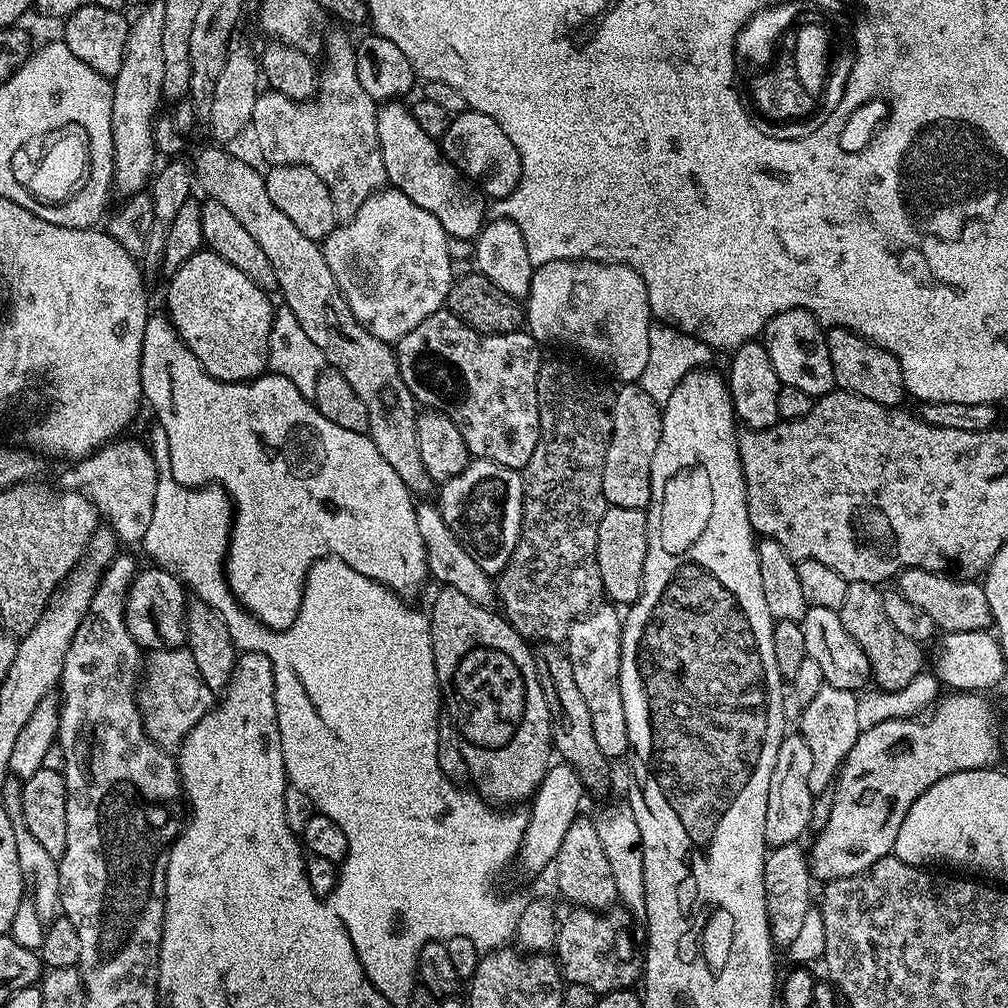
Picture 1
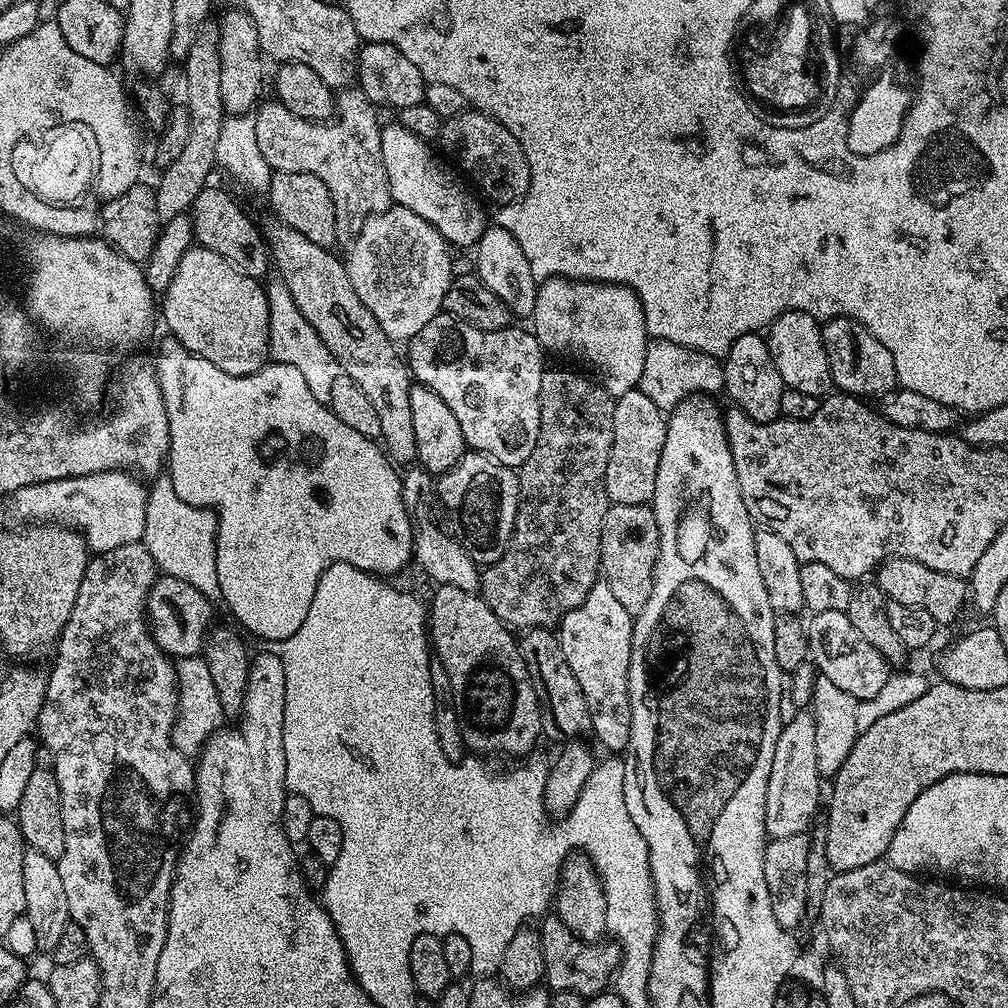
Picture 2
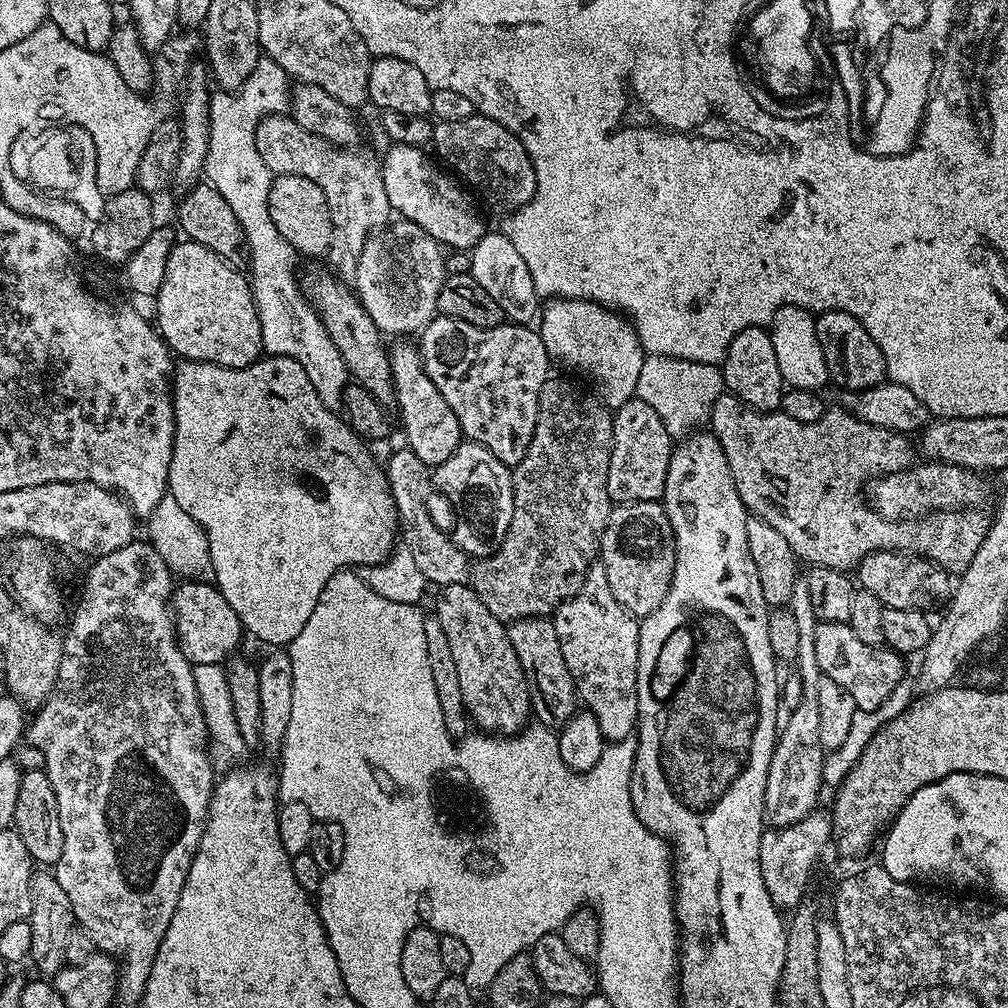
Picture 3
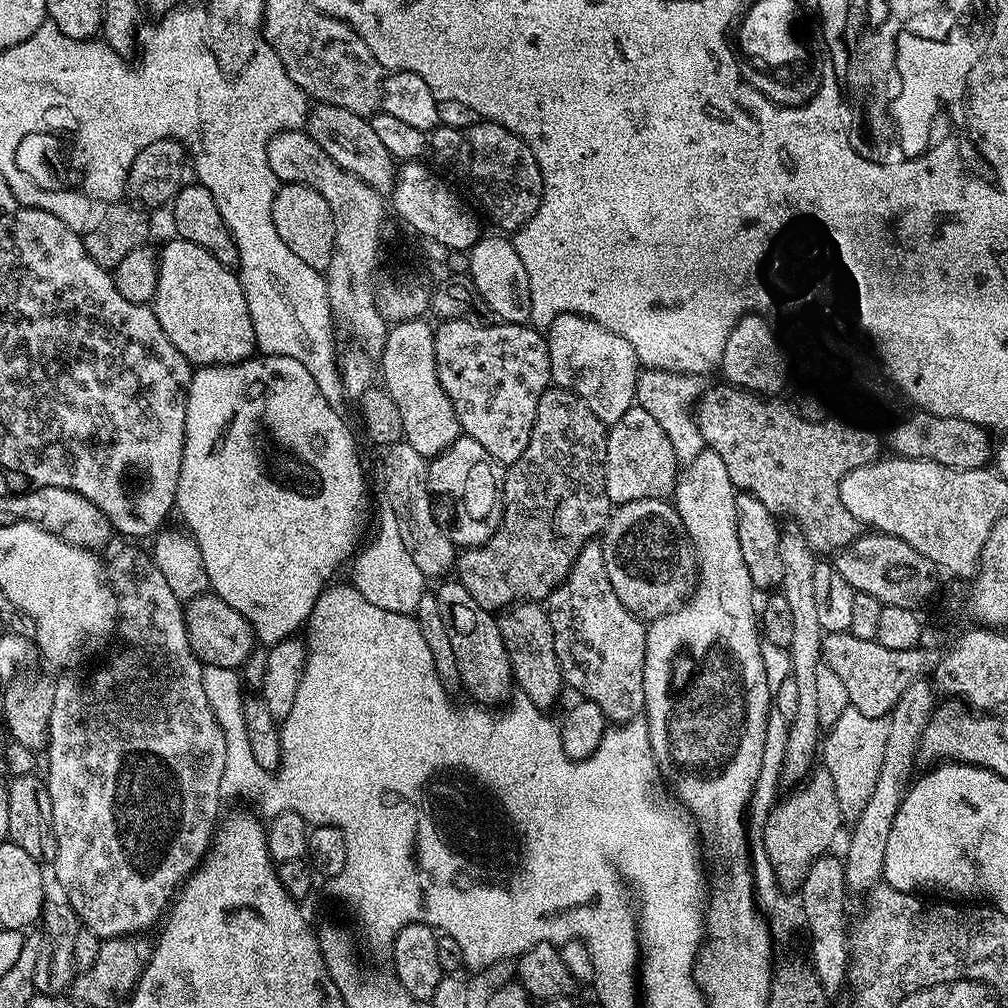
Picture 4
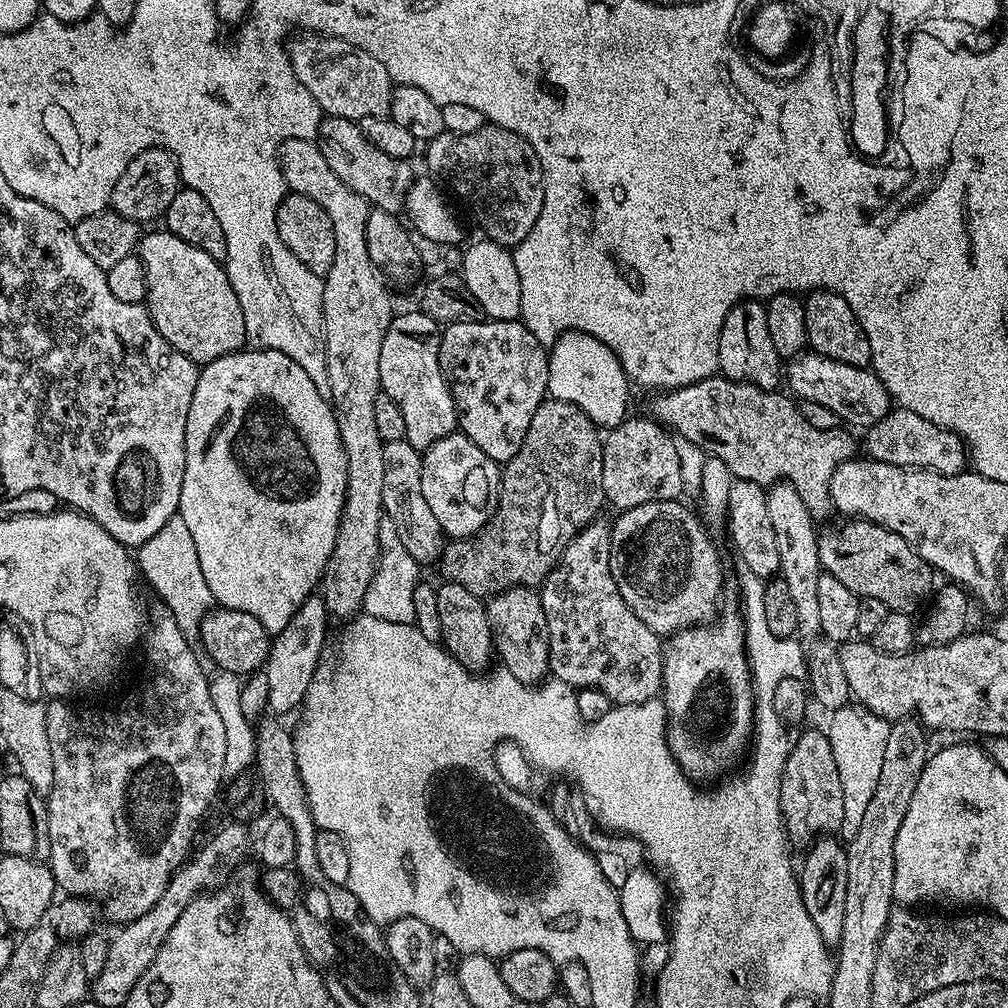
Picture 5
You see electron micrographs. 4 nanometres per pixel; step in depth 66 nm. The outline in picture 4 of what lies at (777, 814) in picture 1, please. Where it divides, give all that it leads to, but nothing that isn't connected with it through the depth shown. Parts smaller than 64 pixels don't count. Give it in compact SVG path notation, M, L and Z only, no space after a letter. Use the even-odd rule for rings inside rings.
M788 530L781 531L780 534L780 549L782 550L782 582L779 586L779 591L786 598L787 604L790 606L790 610L792 611L793 621L794 621L794 635L793 639L790 642L790 646L788 647L788 651L792 658L792 677L794 678L794 682L798 682L798 714L794 717L794 719L789 723L788 726L788 737L786 738L786 754L782 758L782 770L780 771L781 781L785 785L792 784L788 786L796 786L801 783L813 771L814 765L817 763L816 760L816 752L818 756L818 749L822 744L822 725L820 723L820 719L818 718L818 697L817 697L817 683L818 683L818 670L822 666L822 653L824 650L824 637L826 635L824 631L824 627L822 626L822 622L818 622L818 613L816 606L816 599L814 599L814 570L816 569L818 563L817 553L813 552L812 547L806 542L806 538L803 534L800 533L799 530L791 530L792 532L788 532Z

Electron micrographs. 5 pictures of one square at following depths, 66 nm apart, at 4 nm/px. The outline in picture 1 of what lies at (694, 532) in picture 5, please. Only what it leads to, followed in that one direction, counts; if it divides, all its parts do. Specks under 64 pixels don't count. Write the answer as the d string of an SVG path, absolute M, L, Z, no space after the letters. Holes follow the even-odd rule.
M609 506L602 514L602 522L598 522L596 557L598 558L598 570L602 574L603 595L613 605L627 606L633 604L640 597L647 549L647 511L643 508L613 508Z

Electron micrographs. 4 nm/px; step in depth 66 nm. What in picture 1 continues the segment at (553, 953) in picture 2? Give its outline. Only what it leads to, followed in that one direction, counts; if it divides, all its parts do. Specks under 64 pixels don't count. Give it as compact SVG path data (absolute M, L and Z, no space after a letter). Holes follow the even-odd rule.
M572 906L569 912L559 917L556 929L556 942L554 945L554 956L560 966L561 977L568 984L584 984L592 992L603 994L616 992L619 988L631 989L632 983L639 981L642 976L642 964L638 959L638 944L632 941L632 932L628 929L629 917L623 911L613 910L596 911L590 908Z

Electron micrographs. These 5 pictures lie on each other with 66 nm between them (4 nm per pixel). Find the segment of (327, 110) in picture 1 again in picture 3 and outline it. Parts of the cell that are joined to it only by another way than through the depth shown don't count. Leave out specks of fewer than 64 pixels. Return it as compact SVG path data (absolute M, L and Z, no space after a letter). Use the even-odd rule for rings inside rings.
M288 114L266 117L256 131L256 145L258 154L262 154L262 162L266 162L276 176L298 174L322 186L332 223L327 267L341 278L355 277L362 246L366 246L369 236L385 227L393 215L390 198L386 198L383 171L377 165L375 168L366 157L359 156L358 151L337 147L304 130Z

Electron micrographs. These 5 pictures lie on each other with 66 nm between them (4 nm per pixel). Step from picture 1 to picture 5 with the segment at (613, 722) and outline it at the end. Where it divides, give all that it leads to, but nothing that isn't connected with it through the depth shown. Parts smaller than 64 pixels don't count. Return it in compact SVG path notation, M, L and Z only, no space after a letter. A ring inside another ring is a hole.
M597 518L581 530L566 546L560 561L552 567L552 573L539 585L542 610L546 614L548 641L550 642L550 662L548 671L553 677L579 690L597 688L606 694L613 705L641 704L657 699L662 685L662 666L664 654L661 637L646 626L626 606L622 594L618 594L618 582L610 570L611 523L604 518Z

